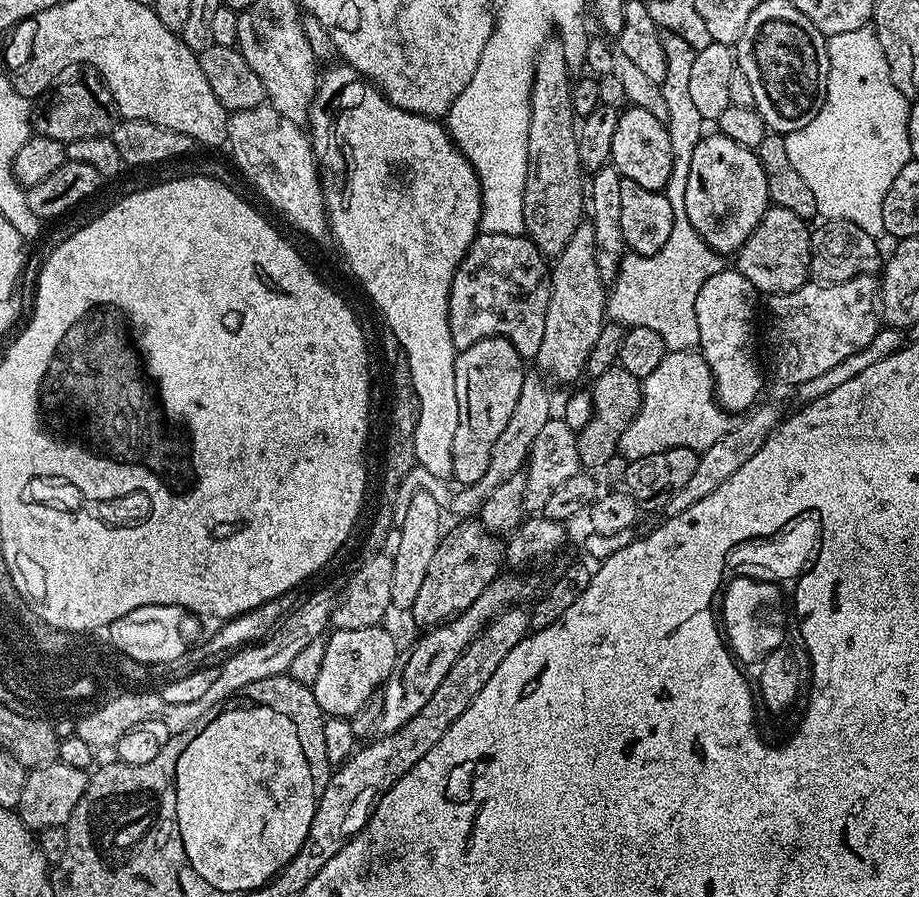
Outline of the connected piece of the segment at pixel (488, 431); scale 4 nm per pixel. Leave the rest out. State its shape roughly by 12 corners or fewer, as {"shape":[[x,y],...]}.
{"shape":[[506,338],[456,353],[451,479],[478,482],[526,361]]}

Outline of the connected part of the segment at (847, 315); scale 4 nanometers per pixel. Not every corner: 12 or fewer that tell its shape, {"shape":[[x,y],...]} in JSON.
{"shape":[[876,276],[768,300],[766,364],[805,384],[882,327]]}

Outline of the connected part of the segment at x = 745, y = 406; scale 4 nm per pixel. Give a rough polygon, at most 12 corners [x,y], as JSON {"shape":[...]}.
{"shape":[[735,267],[694,302],[699,347],[729,414],[757,403],[756,287]]}

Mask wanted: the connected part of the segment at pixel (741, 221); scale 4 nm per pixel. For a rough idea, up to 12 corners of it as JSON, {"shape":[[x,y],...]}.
{"shape":[[694,146],[686,218],[735,254],[769,207],[759,155]]}

